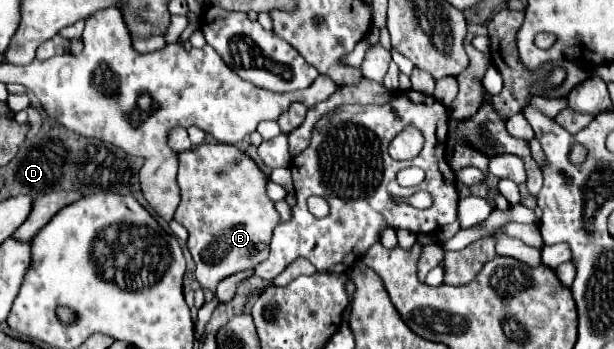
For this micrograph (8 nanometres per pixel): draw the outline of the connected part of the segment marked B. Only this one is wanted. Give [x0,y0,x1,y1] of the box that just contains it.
[175,144,279,292]

